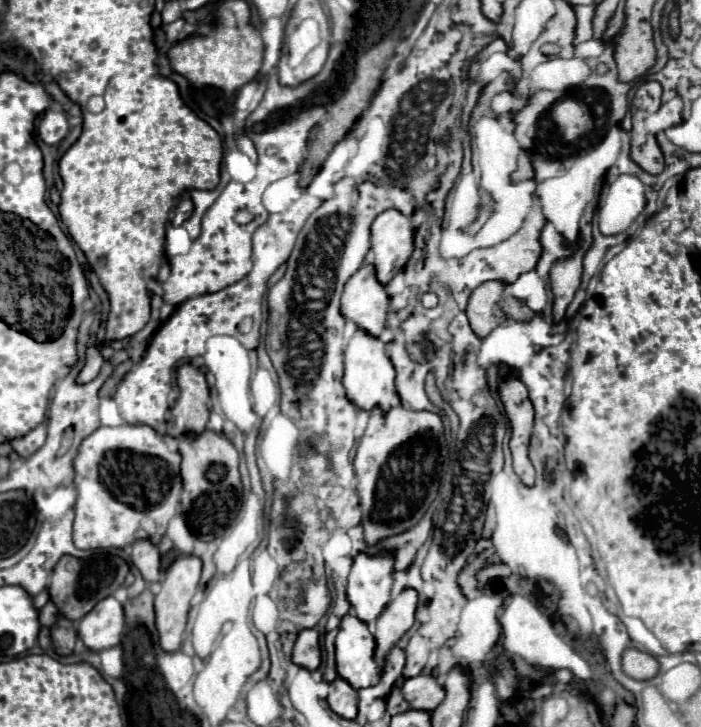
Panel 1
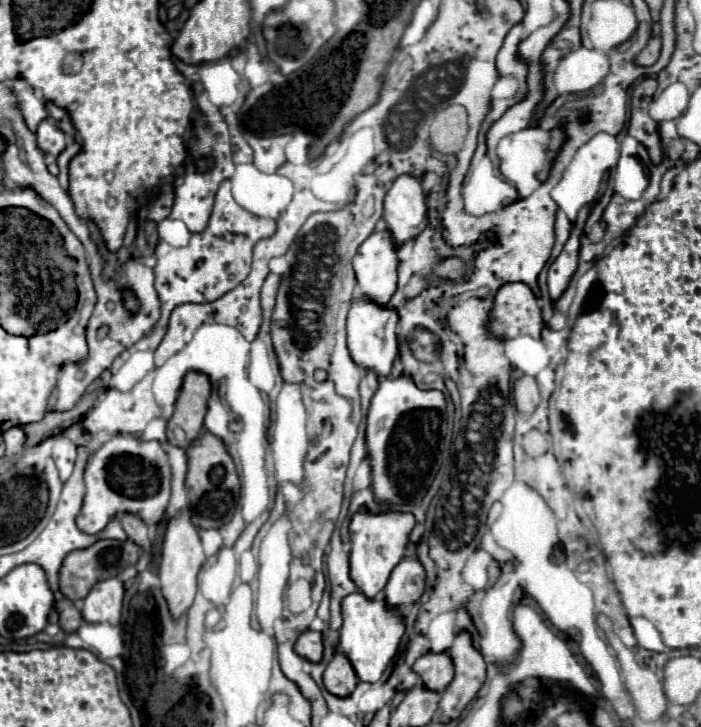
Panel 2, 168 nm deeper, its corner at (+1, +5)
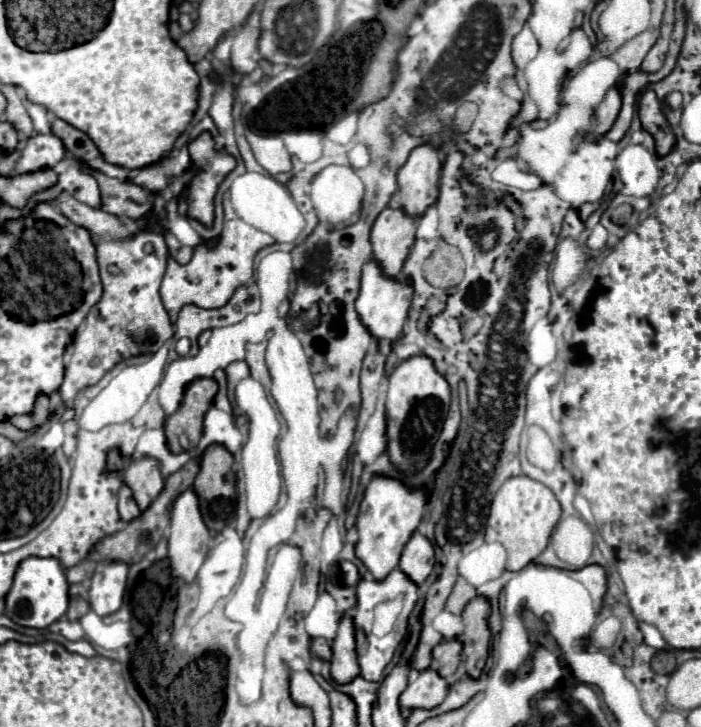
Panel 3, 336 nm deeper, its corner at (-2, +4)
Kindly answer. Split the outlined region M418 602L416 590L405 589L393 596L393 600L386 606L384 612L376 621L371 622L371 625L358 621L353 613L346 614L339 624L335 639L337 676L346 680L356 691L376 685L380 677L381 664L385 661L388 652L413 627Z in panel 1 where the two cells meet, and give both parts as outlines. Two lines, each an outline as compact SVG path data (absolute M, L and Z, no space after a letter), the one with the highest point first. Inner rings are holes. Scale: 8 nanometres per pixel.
M405 589L393 596L384 612L369 625L375 640L374 656L379 664L385 661L388 652L413 627L418 602L416 590Z
M353 613L346 614L339 624L335 644L337 676L356 691L376 685L381 664L374 656L375 640L369 625L358 621Z

